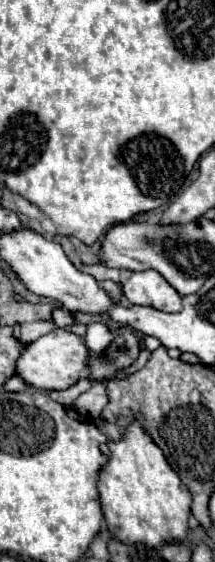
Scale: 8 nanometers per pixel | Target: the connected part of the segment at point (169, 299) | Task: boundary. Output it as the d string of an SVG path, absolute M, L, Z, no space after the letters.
M157 270L133 272L123 284L123 294L131 304L151 306L161 312L179 312L183 308L183 296Z

